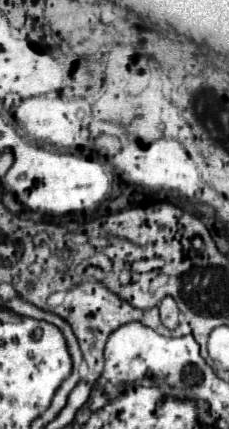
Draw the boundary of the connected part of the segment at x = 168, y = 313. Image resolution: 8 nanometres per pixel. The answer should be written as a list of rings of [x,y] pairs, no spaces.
[[[166,296],[164,300],[162,300],[162,304],[160,304],[160,318],[162,318],[162,324],[168,328],[168,330],[174,330],[176,326],[178,326],[178,306],[176,306],[176,302],[170,298],[170,296]]]

